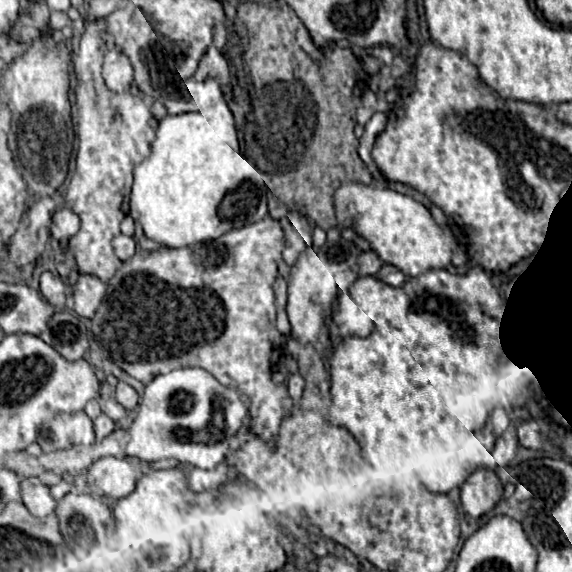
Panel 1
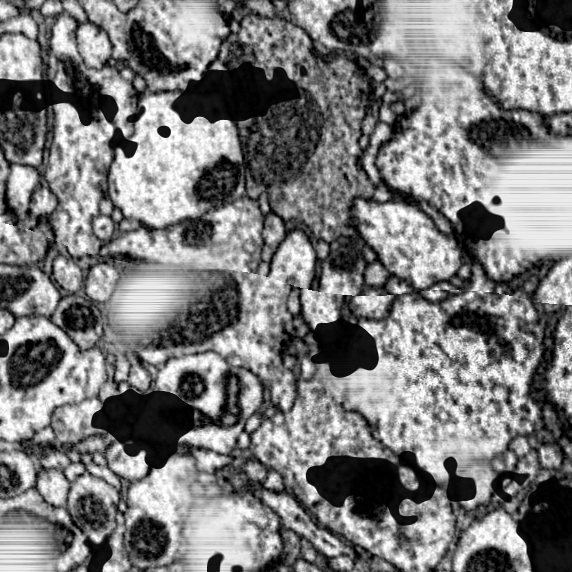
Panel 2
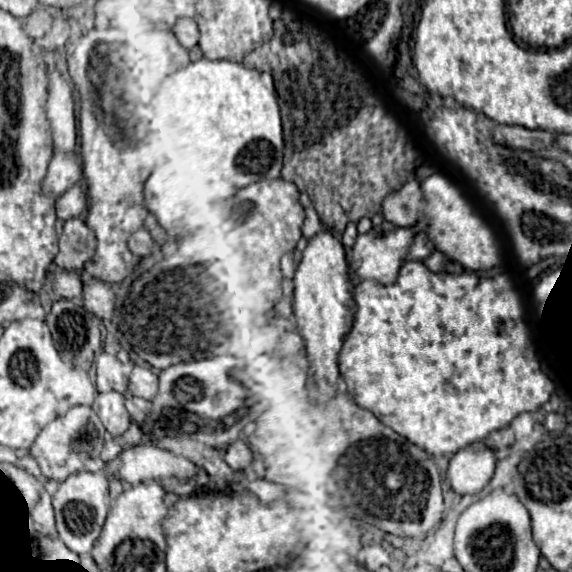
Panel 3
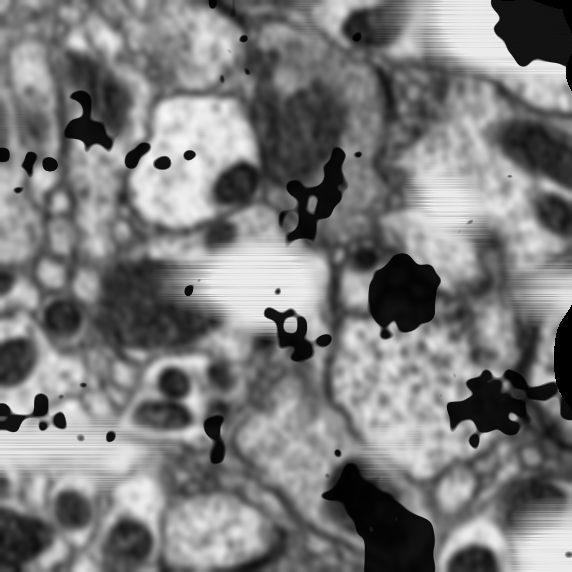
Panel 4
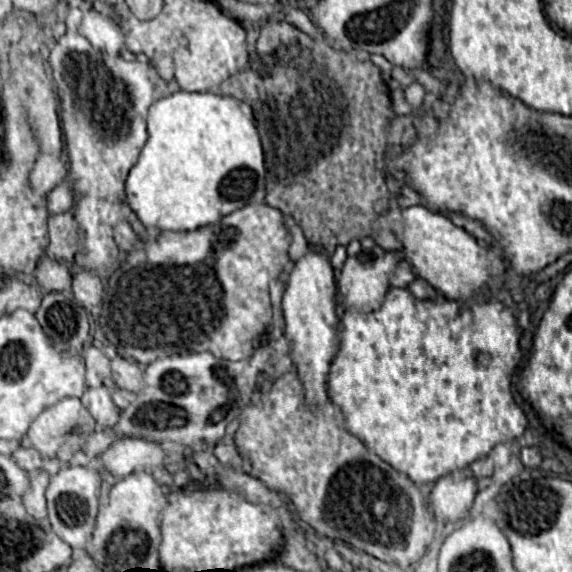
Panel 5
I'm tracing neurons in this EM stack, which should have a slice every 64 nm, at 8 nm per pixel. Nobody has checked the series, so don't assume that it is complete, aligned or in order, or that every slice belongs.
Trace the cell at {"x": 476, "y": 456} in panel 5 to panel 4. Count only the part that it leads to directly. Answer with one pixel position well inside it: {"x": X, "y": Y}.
{"x": 428, "y": 384}

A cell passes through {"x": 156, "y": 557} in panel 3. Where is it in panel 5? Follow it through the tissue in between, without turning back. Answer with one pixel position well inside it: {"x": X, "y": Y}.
{"x": 127, "y": 537}

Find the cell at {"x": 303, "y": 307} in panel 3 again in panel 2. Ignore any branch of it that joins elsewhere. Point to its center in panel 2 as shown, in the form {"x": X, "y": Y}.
{"x": 293, "y": 267}

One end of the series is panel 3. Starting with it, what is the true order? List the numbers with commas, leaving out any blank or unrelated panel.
3, 5, 4, 2, 1

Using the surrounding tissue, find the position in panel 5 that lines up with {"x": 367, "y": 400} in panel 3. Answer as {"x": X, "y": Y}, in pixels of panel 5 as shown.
{"x": 353, "y": 426}

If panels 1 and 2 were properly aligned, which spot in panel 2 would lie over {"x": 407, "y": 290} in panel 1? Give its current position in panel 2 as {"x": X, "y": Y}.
{"x": 445, "y": 305}

